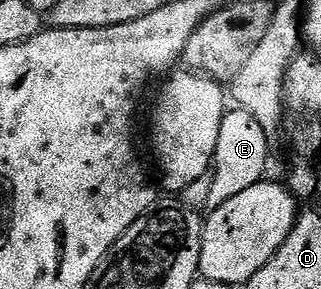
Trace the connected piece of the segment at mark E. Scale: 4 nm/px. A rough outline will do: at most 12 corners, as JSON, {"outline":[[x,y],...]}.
{"outline":[[248,111],[223,116],[206,202],[264,179],[270,135]]}

